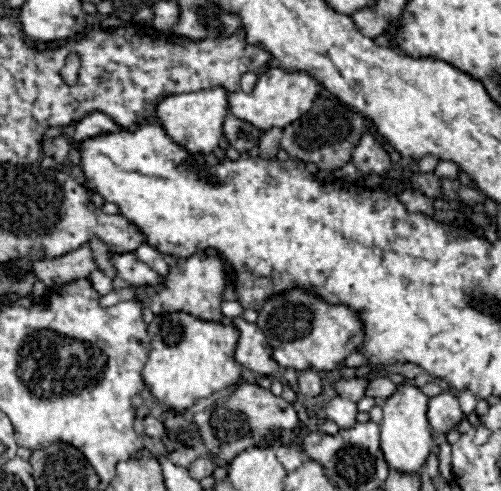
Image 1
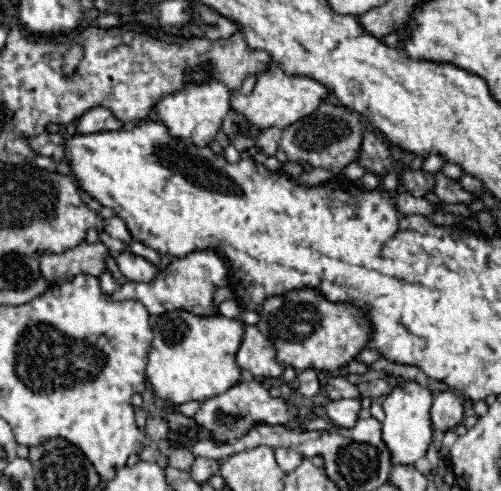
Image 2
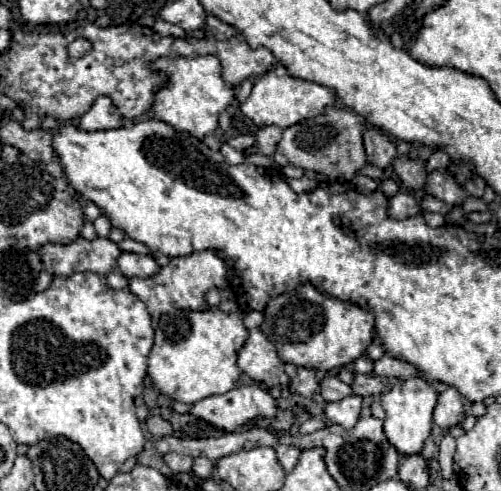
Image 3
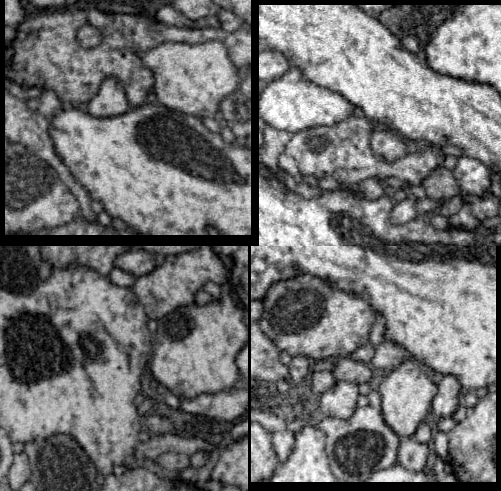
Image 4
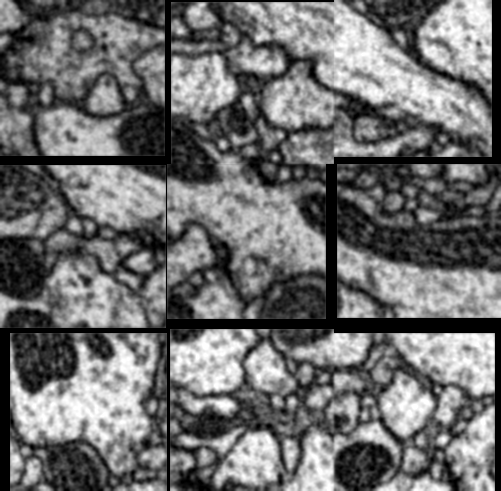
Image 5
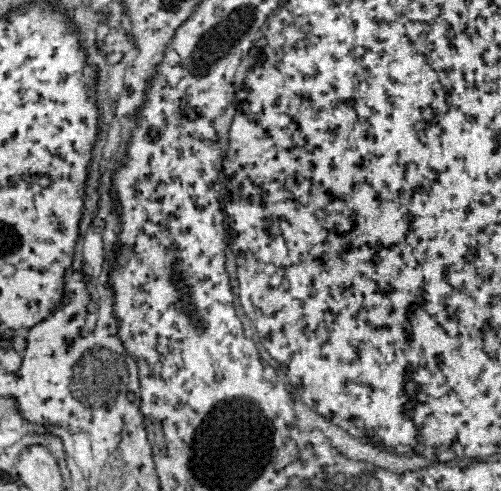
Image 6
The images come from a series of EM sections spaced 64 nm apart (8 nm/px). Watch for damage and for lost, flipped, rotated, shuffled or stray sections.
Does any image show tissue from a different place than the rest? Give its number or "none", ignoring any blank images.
6

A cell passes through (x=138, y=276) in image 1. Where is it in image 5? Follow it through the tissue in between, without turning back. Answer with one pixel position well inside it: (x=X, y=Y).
(x=143, y=263)

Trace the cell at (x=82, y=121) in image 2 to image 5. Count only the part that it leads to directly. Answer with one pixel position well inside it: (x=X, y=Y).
(x=106, y=99)

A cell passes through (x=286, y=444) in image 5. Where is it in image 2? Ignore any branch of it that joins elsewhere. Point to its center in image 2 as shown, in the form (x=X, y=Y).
(x=288, y=460)

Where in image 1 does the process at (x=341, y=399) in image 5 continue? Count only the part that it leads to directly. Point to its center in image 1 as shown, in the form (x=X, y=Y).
(x=341, y=411)

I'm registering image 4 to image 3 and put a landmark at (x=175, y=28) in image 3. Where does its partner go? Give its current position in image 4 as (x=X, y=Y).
(x=180, y=17)

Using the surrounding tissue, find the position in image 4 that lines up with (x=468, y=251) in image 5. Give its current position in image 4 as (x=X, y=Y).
(x=460, y=251)

